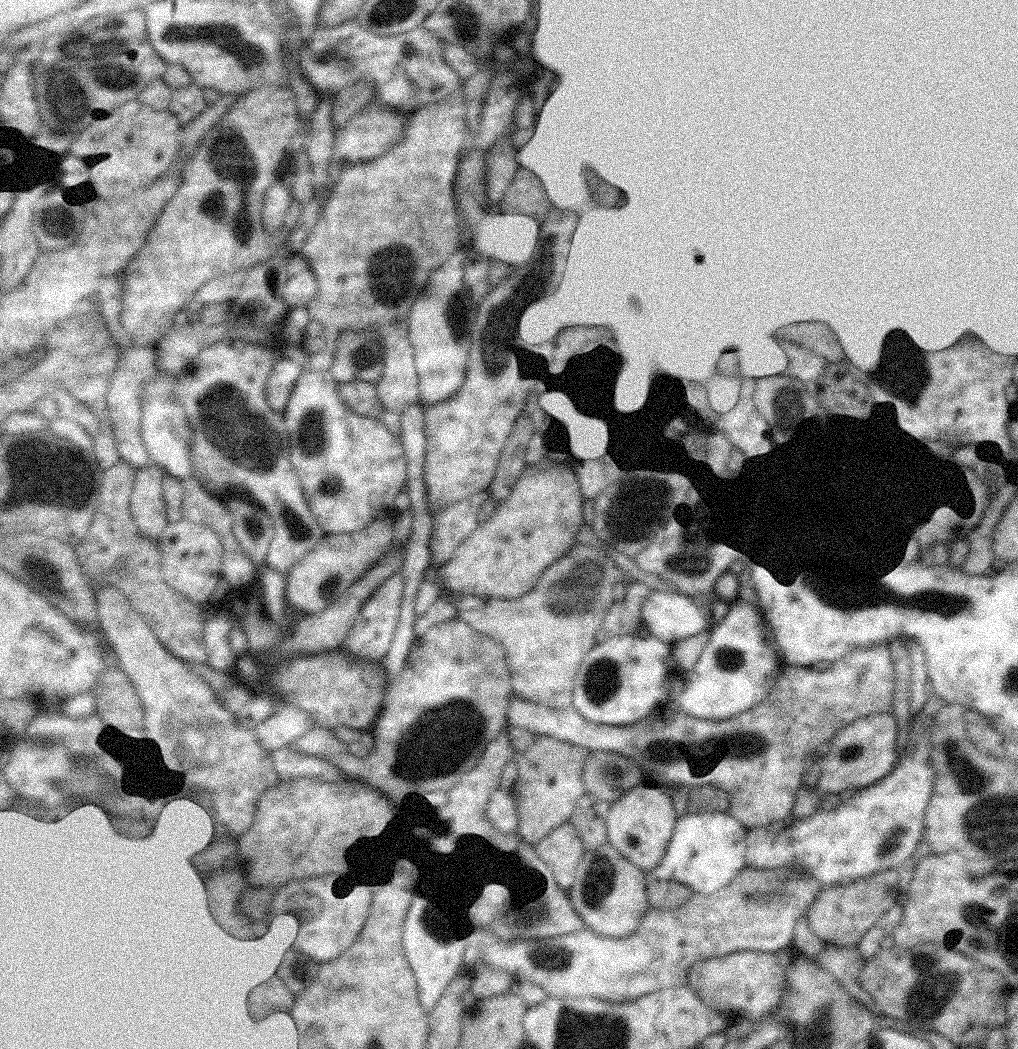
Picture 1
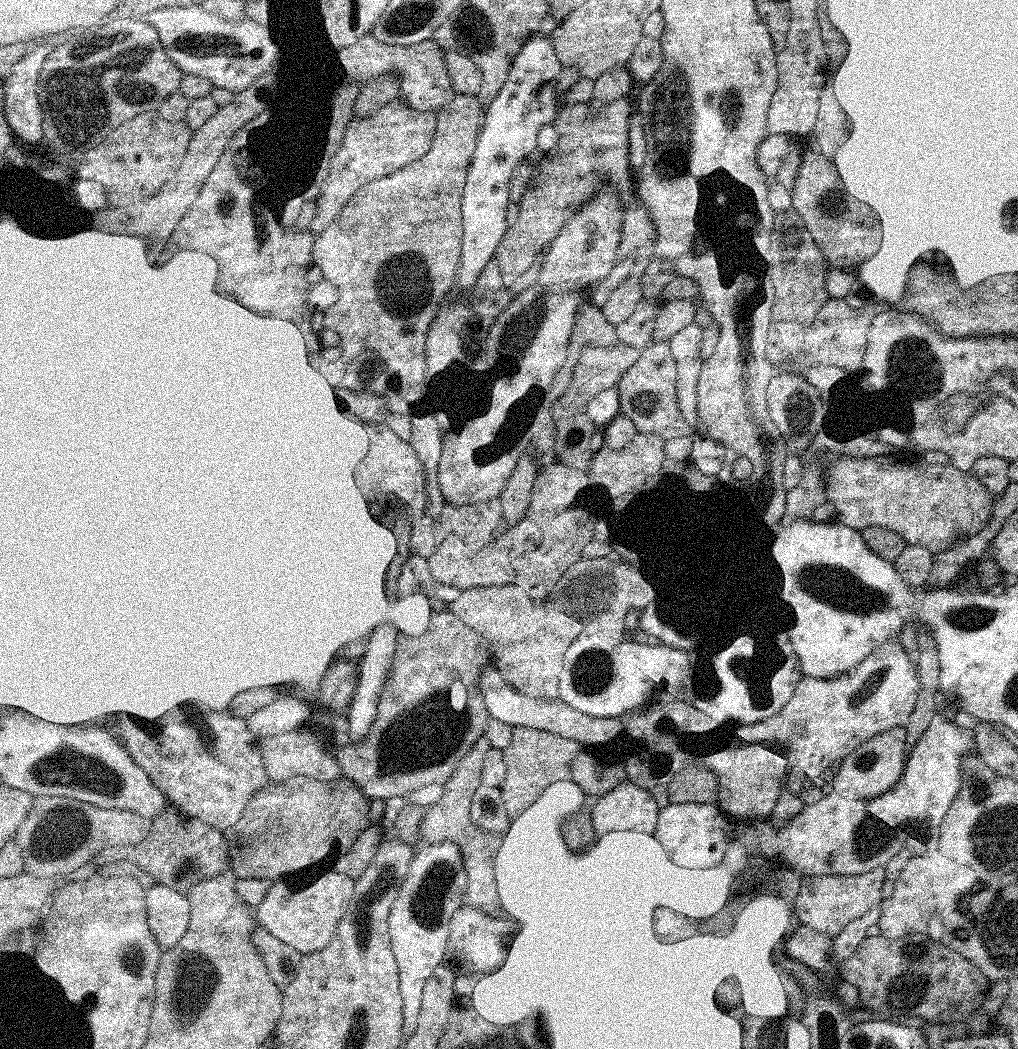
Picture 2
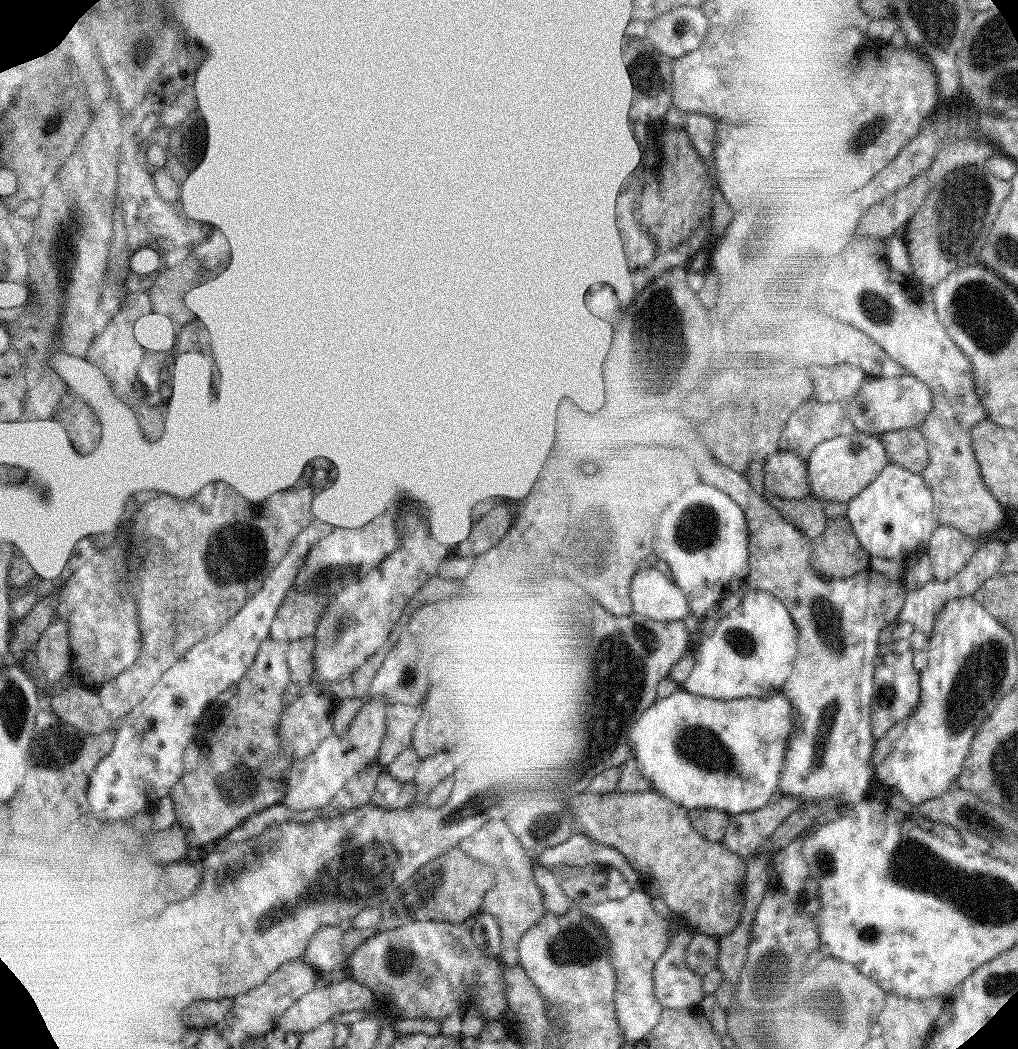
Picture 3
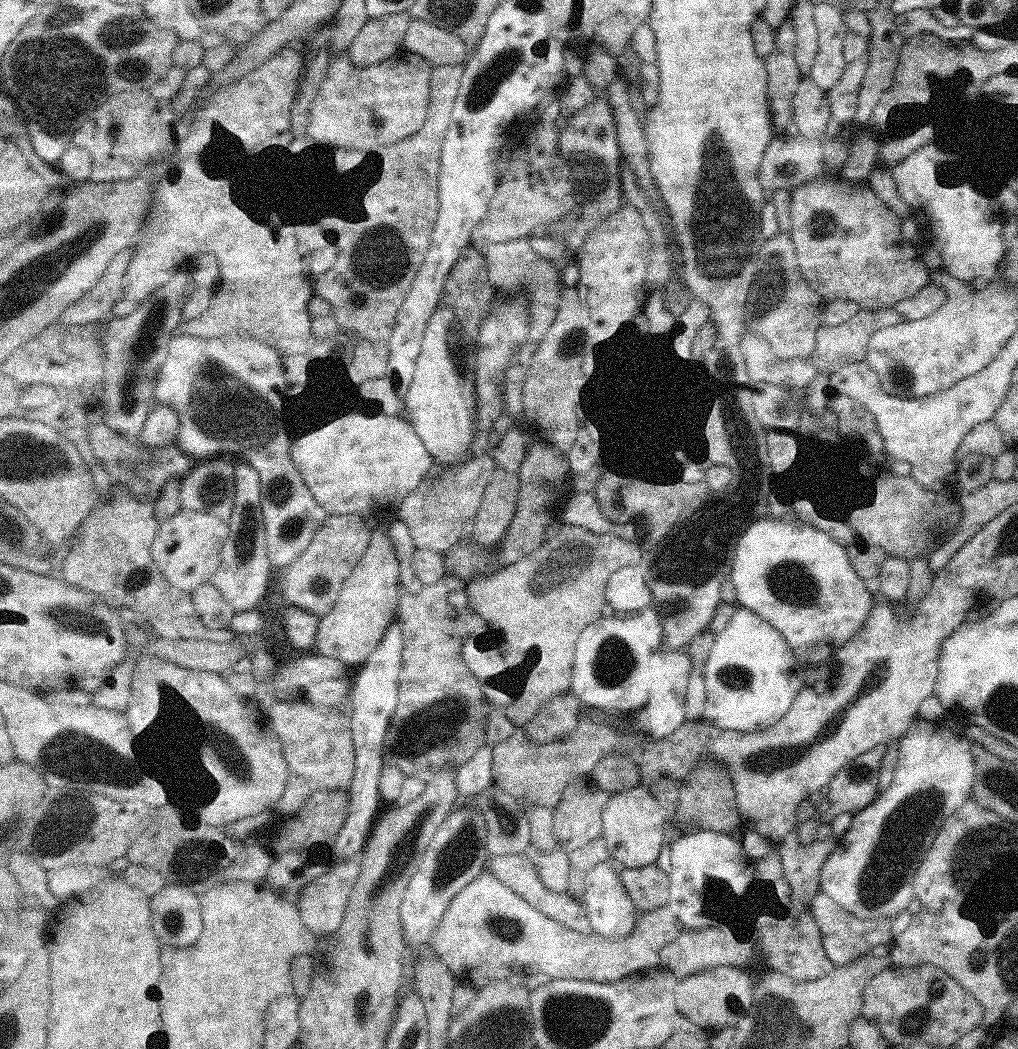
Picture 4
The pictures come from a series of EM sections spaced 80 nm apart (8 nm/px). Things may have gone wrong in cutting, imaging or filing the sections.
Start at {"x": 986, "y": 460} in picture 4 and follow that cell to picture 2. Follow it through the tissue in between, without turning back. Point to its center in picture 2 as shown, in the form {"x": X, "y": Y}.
{"x": 992, "y": 472}

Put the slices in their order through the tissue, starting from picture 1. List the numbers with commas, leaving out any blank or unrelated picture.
1, 2, 3, 4

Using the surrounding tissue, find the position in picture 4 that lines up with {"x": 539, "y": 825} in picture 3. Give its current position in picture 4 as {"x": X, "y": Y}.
{"x": 781, "y": 410}

